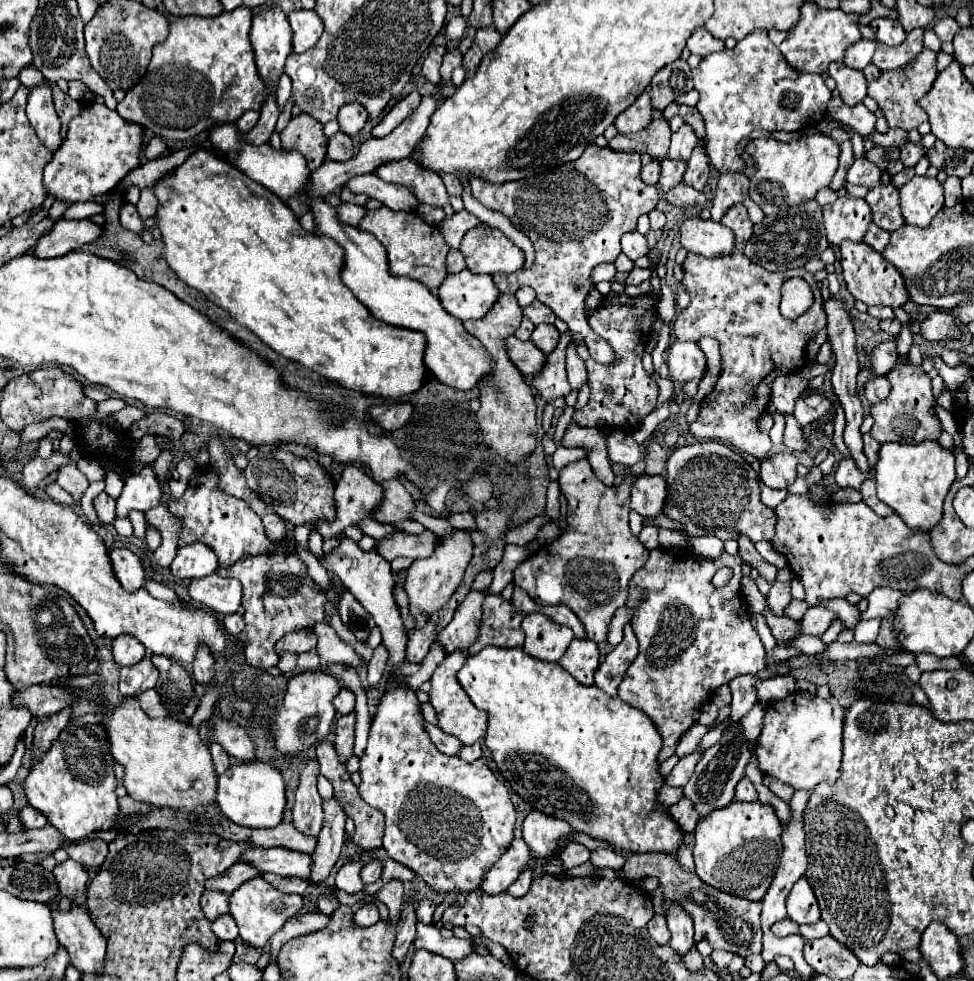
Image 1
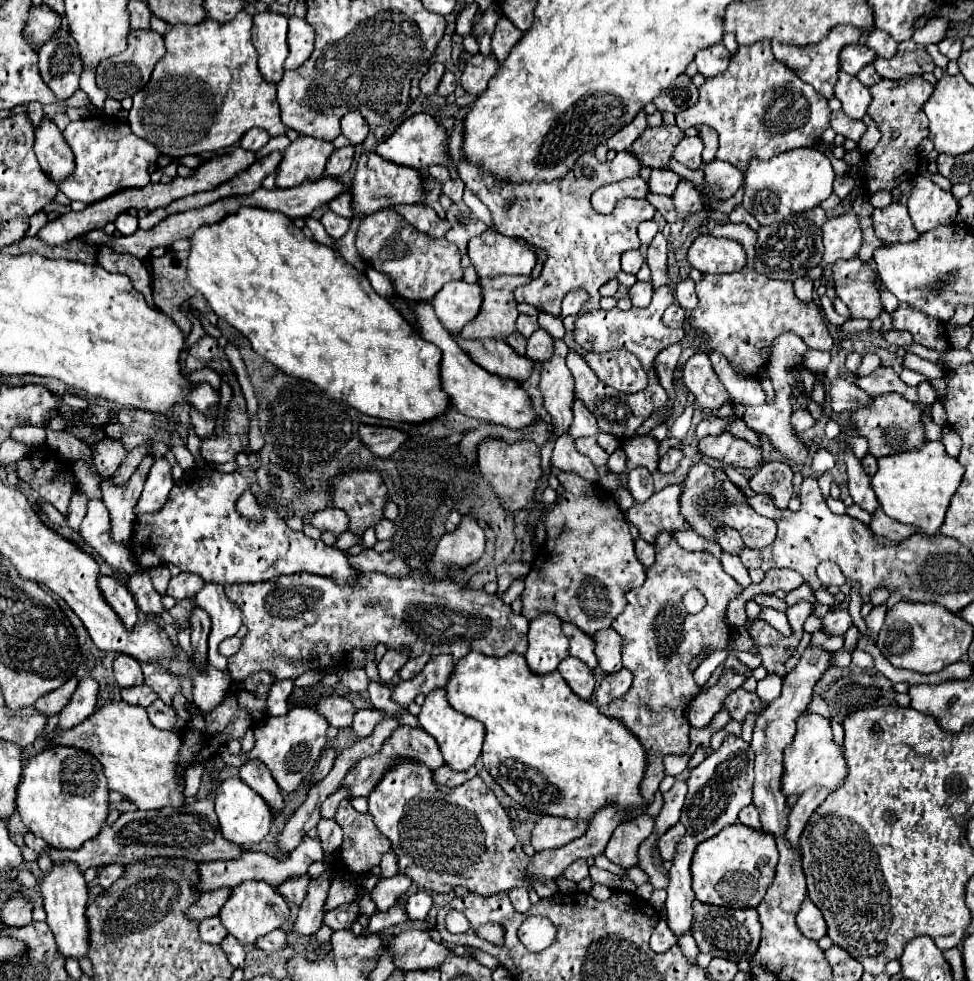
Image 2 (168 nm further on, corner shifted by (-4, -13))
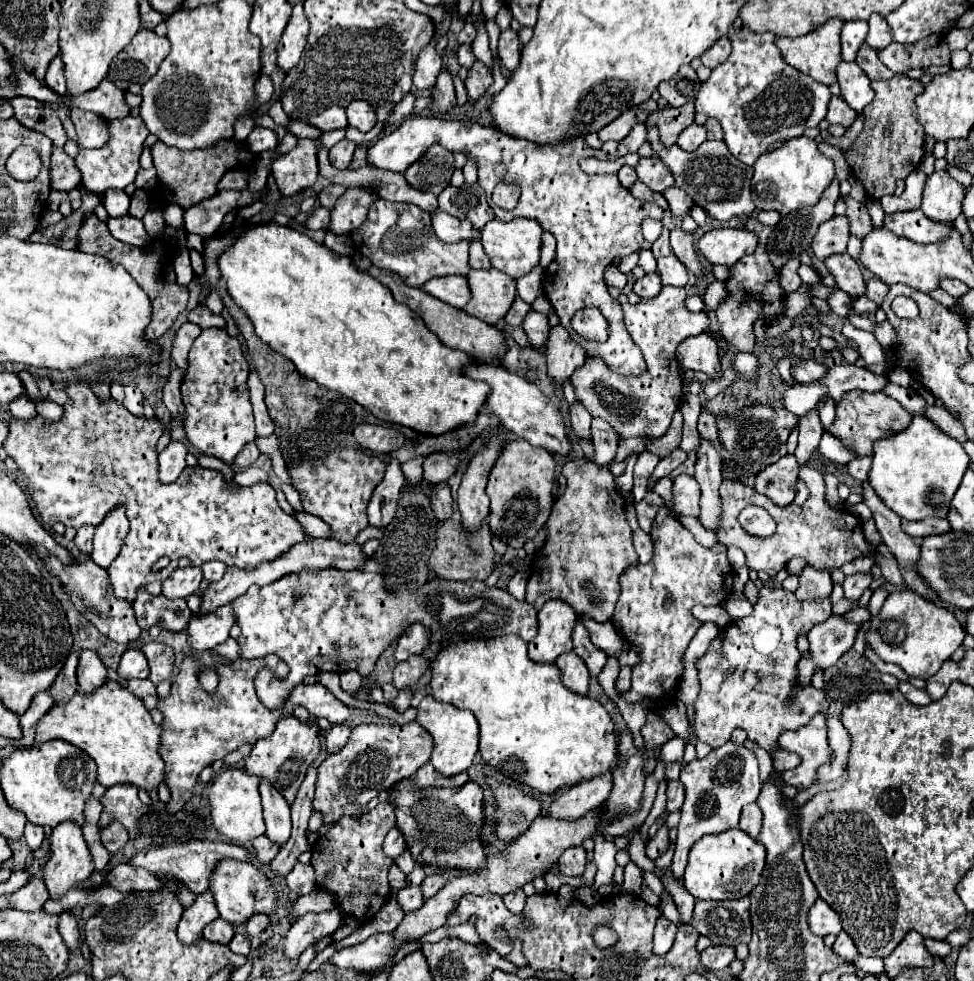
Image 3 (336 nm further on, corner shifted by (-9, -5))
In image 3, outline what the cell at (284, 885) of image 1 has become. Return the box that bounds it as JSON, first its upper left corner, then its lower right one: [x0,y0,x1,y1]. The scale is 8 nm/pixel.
[286,863,316,895]

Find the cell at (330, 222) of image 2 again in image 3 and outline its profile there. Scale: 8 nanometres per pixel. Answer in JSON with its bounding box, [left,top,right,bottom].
[304,207,330,231]

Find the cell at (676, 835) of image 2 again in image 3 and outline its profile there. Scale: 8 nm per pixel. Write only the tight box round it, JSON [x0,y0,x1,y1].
[646,827,670,861]

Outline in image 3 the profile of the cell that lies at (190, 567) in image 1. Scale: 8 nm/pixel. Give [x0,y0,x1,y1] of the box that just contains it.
[162,567,202,599]

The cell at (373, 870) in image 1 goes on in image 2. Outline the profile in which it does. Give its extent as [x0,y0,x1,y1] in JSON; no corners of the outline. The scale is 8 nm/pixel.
[381,851,397,879]

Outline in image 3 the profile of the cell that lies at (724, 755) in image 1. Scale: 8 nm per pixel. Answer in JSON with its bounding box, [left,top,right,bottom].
[672,743,760,883]

